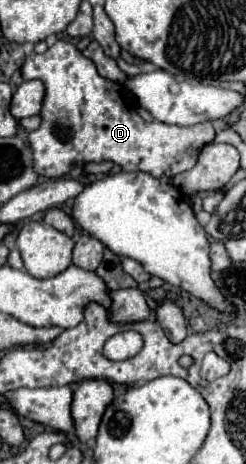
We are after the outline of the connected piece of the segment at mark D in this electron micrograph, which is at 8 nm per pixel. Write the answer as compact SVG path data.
M57 40L47 52L43 54L29 54L21 68L23 80L41 80L45 84L45 98L41 106L41 126L33 132L29 132L27 140L33 150L33 170L37 170L39 176L47 178L61 178L63 174L69 174L75 162L103 162L111 160L119 164L125 172L129 170L141 170L147 174L169 176L173 178L179 172L185 172L195 166L197 156L205 144L209 144L215 136L215 130L211 122L201 122L193 126L171 126L163 122L143 122L143 118L137 114L137 102L127 94L127 88L119 82L111 82L103 76L99 76L93 60L85 58L75 44L67 40Z

